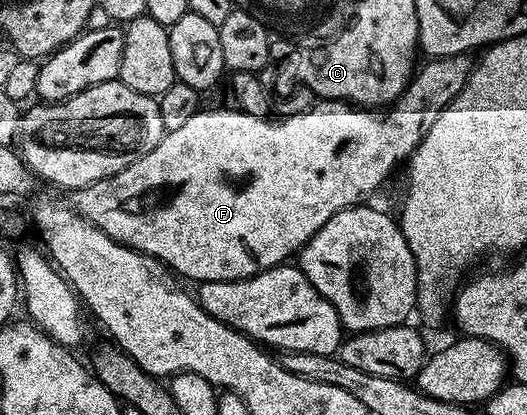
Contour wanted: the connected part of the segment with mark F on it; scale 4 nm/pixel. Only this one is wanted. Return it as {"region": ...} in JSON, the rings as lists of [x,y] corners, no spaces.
{"region":[[[469,54],[429,58],[426,61],[426,66],[422,70],[420,67],[414,73],[405,91],[388,109],[362,108],[344,100],[317,100],[303,112],[277,116],[272,122],[272,117],[260,118],[245,114],[238,108],[232,108],[232,110],[203,108],[195,116],[191,116],[191,120],[186,120],[180,128],[166,132],[159,140],[159,144],[155,144],[155,148],[151,152],[147,152],[147,156],[135,160],[135,164],[123,168],[123,172],[99,180],[90,186],[84,186],[81,190],[68,191],[63,198],[64,205],[68,206],[70,210],[74,210],[79,216],[91,220],[91,224],[95,224],[103,232],[107,232],[107,236],[111,236],[116,242],[132,246],[133,249],[140,250],[143,254],[150,254],[152,258],[157,259],[174,275],[180,276],[182,279],[184,279],[183,277],[194,278],[194,283],[200,284],[202,282],[237,282],[240,278],[253,278],[264,270],[272,270],[273,267],[292,259],[289,257],[292,254],[294,257],[305,247],[311,240],[311,236],[315,236],[315,232],[319,232],[319,228],[323,228],[323,224],[327,224],[327,220],[331,220],[331,216],[335,216],[335,212],[346,210],[349,206],[355,206],[372,199],[369,197],[388,180],[389,173],[401,161],[402,165],[413,157],[413,152],[423,140],[423,136],[427,136],[427,132],[431,132],[431,124],[435,124],[435,120],[439,120],[439,116],[446,108],[457,101],[459,92],[463,92],[467,80],[473,74],[475,62],[474,59],[471,59]]]}

